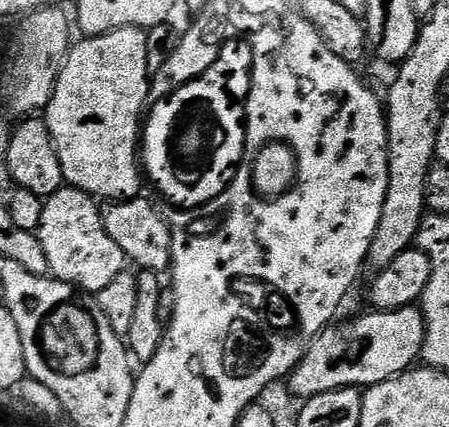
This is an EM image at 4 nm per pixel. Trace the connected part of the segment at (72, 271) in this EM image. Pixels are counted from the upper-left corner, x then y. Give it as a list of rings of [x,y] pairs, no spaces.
[[[68,185],[61,188],[60,199],[61,215],[45,214],[35,232],[43,245],[43,253],[47,255],[49,275],[71,284],[81,293],[96,293],[107,289],[107,285],[111,285],[111,281],[115,281],[115,277],[126,270],[127,260],[123,249],[119,249],[119,245],[107,237],[107,229],[101,220],[103,211],[98,200],[86,191]]]

